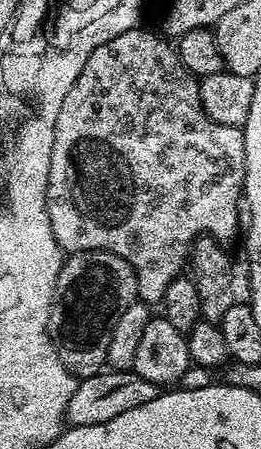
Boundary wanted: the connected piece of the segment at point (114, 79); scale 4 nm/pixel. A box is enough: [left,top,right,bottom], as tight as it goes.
[47,28,245,304]

